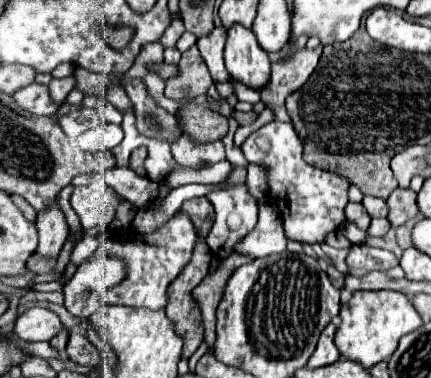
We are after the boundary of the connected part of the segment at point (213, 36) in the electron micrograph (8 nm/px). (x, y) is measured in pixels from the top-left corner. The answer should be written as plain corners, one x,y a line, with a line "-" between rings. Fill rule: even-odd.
214,27
214,31
210,31
208,35
198,39
198,49
210,69
212,81
214,83
226,83
230,81
230,75
224,67
224,45
226,45
226,29
222,27

